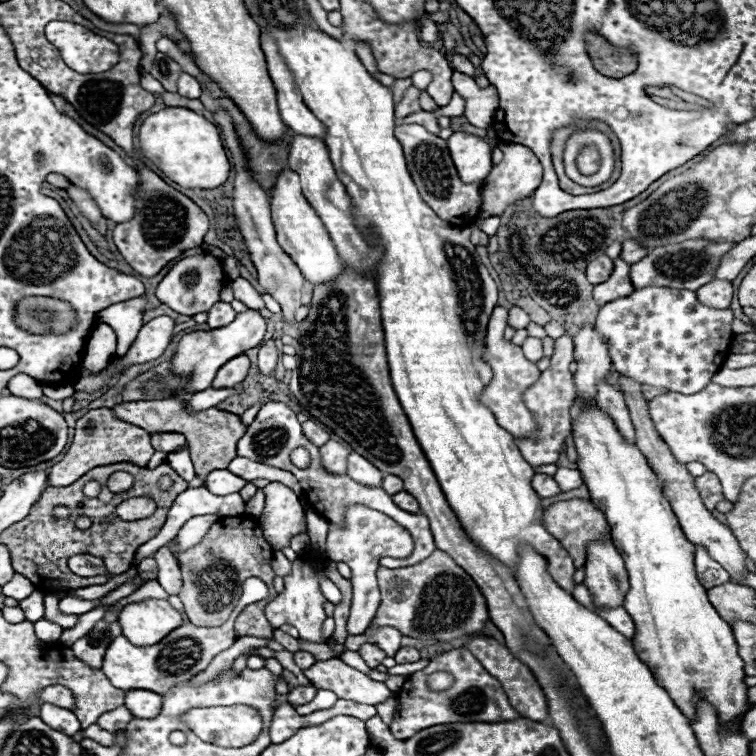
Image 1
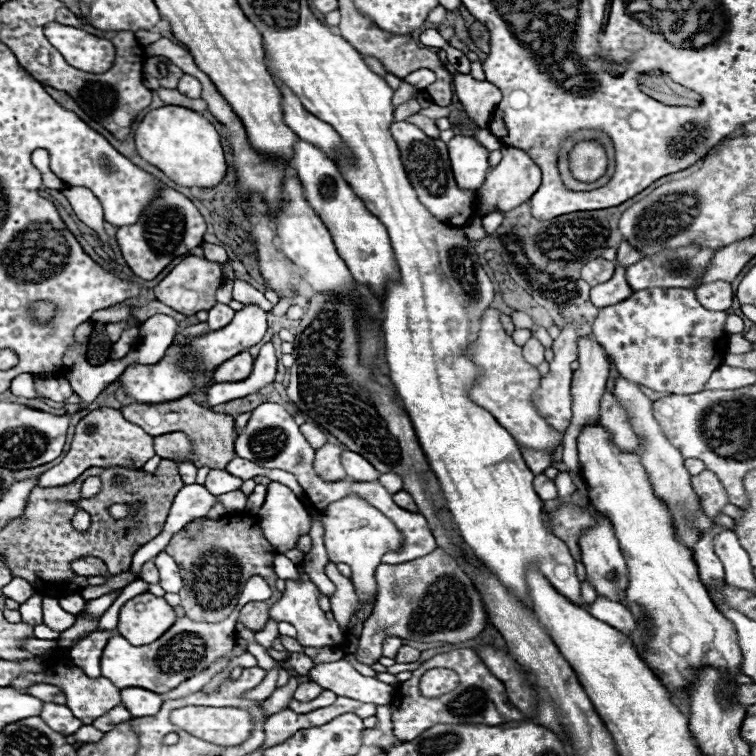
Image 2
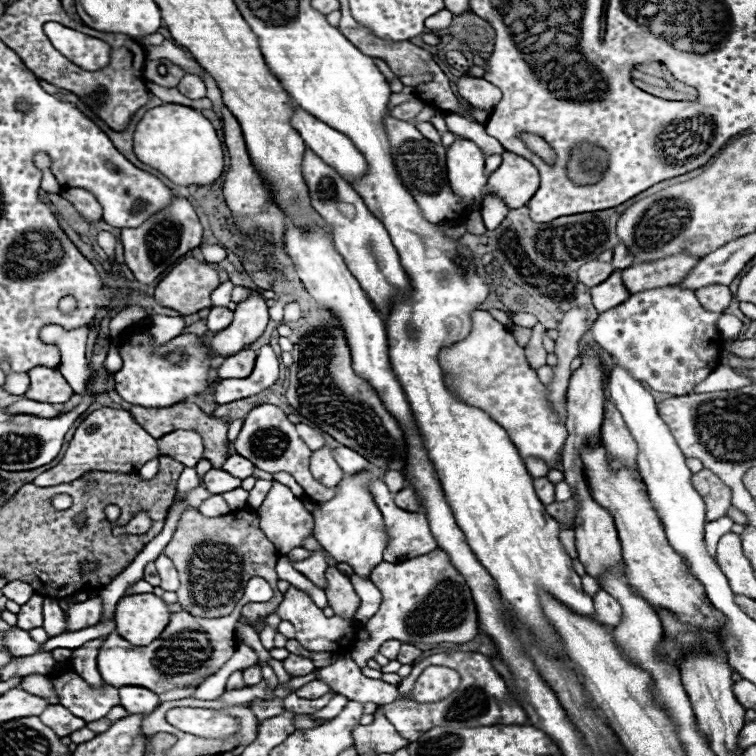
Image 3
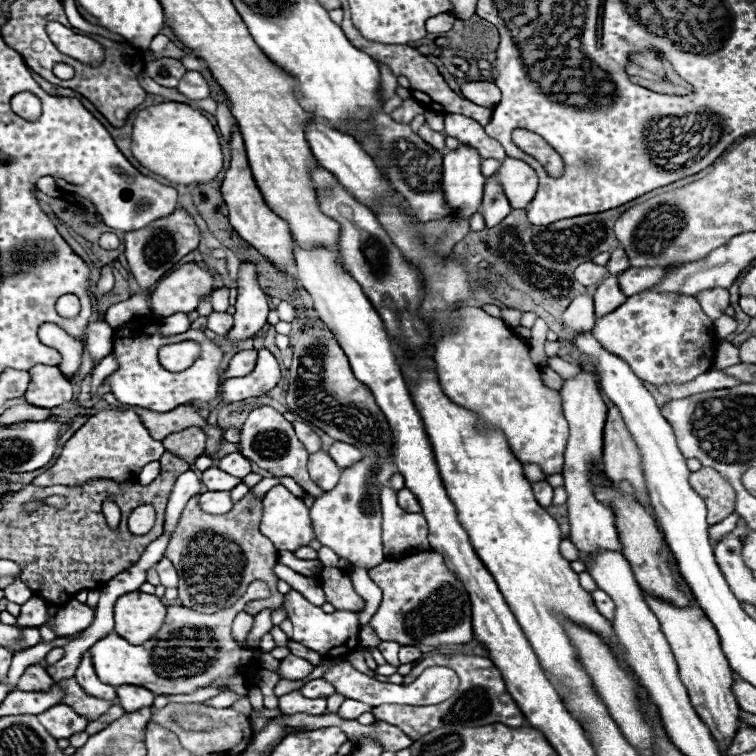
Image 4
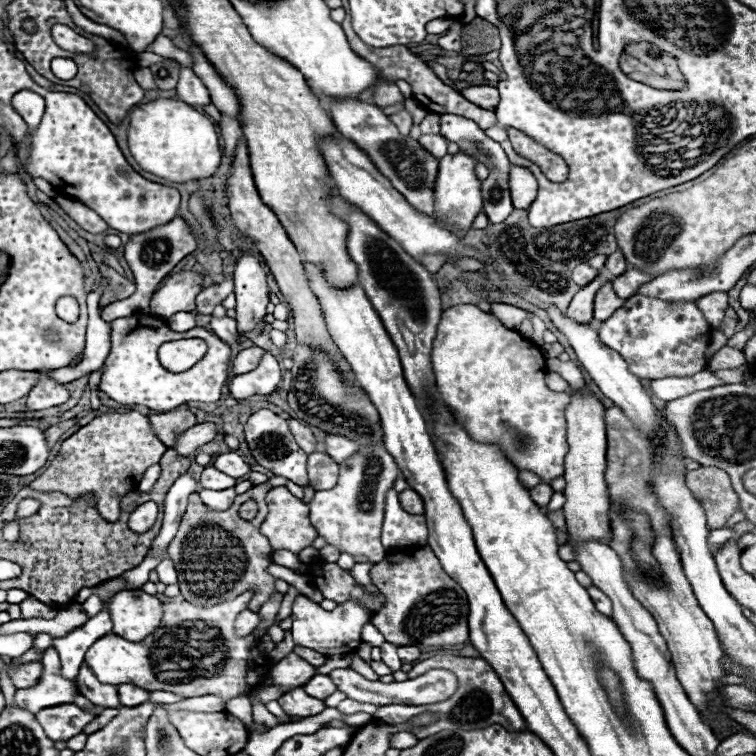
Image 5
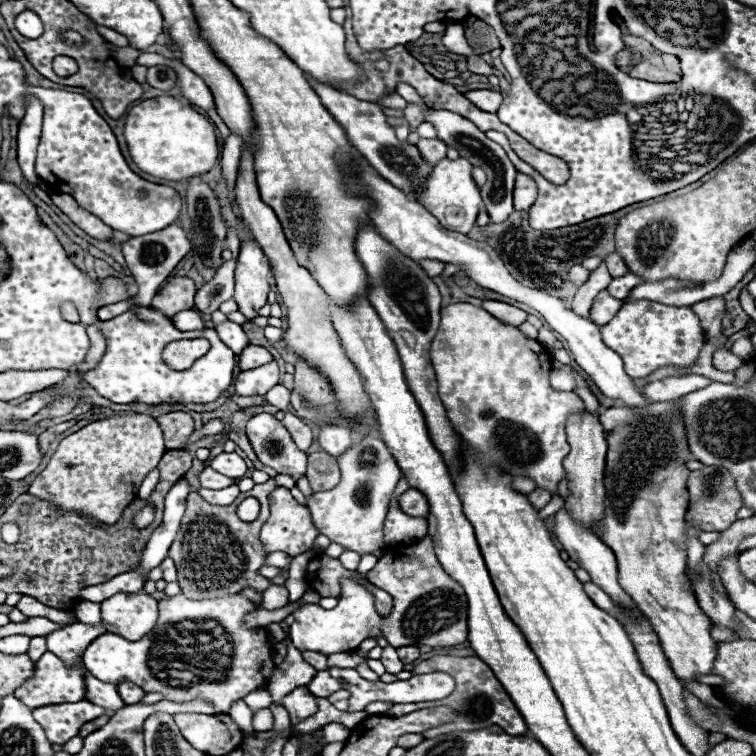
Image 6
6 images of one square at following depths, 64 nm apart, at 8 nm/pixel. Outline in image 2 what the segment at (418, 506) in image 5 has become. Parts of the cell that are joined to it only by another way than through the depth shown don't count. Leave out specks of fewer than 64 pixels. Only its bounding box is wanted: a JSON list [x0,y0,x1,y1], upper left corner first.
[394,490,418,512]

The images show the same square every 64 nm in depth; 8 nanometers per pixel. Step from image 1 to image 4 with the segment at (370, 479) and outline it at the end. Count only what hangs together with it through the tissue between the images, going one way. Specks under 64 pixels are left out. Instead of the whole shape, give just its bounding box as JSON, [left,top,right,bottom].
[328,442,362,468]

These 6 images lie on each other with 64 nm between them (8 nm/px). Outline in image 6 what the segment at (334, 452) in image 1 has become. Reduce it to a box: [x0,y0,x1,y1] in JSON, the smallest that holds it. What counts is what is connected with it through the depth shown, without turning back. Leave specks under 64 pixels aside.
[306,452,340,492]

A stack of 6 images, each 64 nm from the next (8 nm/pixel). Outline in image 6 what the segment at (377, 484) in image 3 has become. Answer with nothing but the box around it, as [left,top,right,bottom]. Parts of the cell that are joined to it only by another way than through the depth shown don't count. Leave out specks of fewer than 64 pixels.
[384,496,426,546]

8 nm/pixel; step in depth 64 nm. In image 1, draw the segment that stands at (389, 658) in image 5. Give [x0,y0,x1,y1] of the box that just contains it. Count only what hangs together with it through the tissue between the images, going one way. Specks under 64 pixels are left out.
[346,626,402,656]

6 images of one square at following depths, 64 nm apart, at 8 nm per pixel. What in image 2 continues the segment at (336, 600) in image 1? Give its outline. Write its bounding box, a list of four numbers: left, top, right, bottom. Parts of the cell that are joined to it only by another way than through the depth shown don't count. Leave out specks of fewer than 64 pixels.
[304,512,334,596]

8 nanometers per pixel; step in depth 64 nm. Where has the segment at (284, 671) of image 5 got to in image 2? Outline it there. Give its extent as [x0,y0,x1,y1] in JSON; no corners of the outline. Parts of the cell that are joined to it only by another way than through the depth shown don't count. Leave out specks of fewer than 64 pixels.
[288,654,314,676]

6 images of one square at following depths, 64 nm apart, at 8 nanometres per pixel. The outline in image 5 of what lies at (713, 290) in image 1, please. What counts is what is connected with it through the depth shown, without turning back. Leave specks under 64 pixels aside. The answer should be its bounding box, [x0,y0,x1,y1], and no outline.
[696,292,728,328]

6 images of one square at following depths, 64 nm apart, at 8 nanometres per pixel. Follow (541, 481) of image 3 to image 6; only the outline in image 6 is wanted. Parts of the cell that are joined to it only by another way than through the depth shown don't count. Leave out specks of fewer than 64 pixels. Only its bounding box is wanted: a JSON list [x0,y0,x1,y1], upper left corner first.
[528,488,552,510]

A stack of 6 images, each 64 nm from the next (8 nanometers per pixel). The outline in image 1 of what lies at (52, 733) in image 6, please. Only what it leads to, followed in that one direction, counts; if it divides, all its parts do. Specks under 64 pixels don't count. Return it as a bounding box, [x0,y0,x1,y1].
[40,704,80,736]

